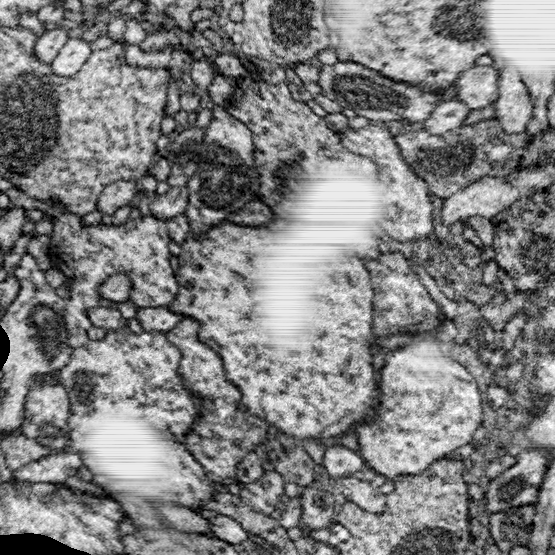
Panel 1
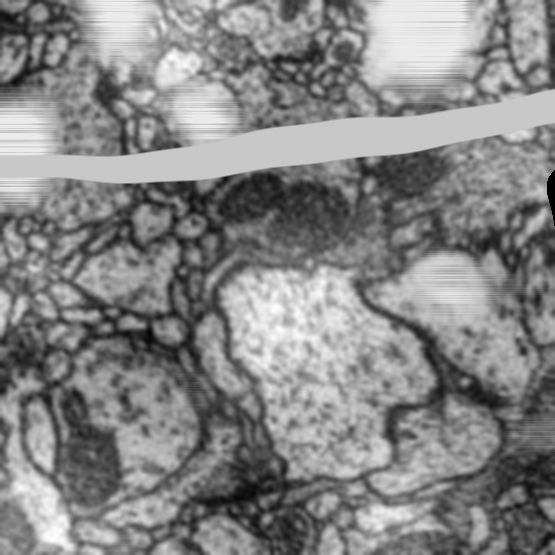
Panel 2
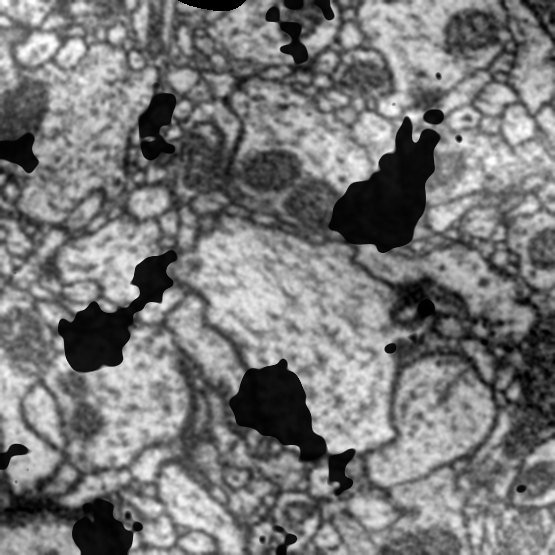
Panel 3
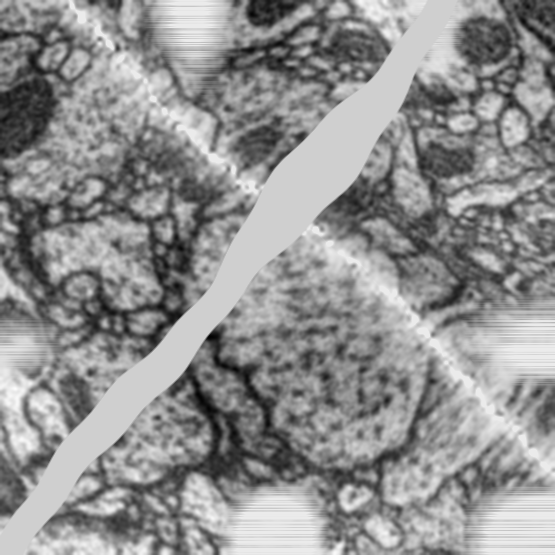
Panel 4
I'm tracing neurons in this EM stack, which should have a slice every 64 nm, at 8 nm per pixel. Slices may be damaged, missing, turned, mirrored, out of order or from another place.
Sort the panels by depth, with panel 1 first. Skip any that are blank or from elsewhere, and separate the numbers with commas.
1, 4, 3, 2

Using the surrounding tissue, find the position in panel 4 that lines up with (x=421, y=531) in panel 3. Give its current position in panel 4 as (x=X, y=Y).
(x=428, y=551)

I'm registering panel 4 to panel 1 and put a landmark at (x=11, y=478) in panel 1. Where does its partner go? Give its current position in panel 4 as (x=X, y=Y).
(x=66, y=511)

